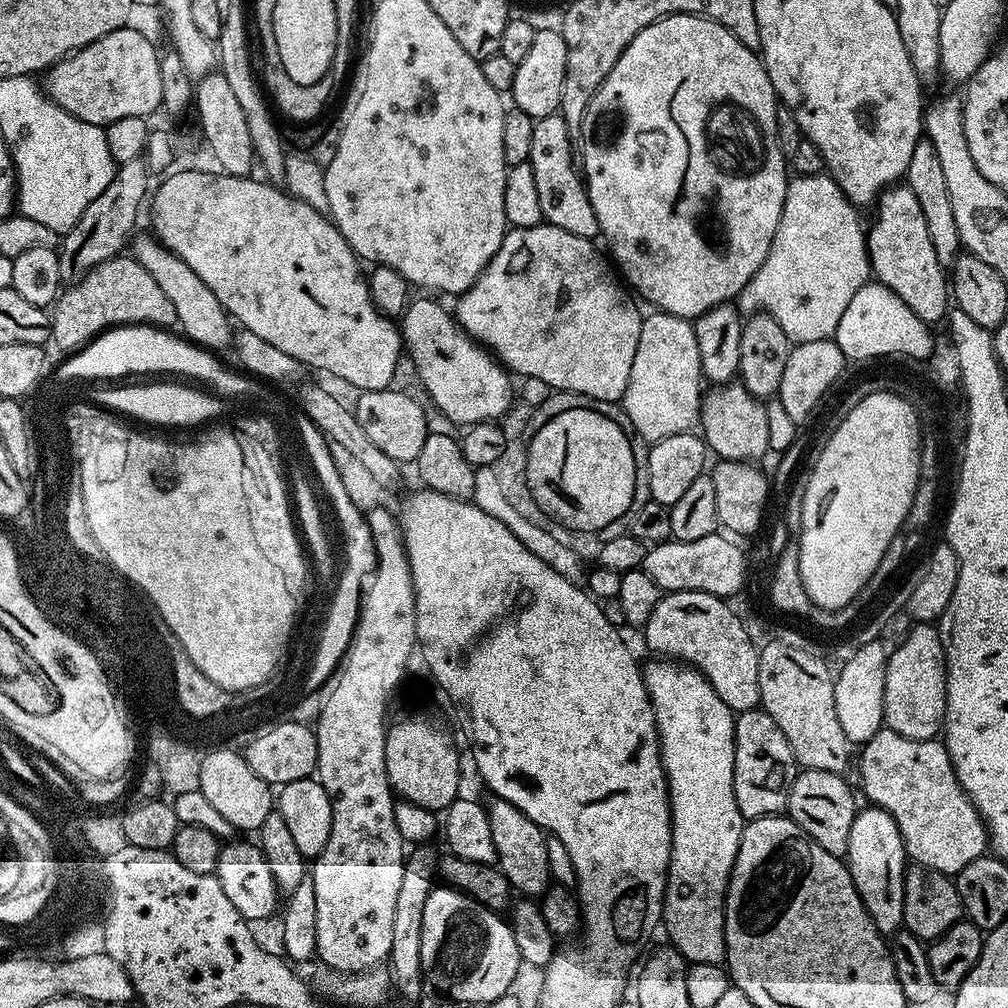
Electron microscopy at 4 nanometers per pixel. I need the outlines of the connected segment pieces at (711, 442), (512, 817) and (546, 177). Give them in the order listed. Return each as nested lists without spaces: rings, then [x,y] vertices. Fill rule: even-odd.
[[[739,382],[731,384],[718,384],[709,387],[703,393],[700,402],[699,431],[702,433],[707,451],[720,460],[743,460],[745,462],[760,462],[764,455],[769,455],[769,423],[765,401],[761,397],[750,394],[744,385]]]
[[[493,799],[487,805],[490,818],[490,834],[494,838],[496,864],[513,889],[520,891],[524,898],[540,898],[550,887],[548,863],[546,862],[546,833],[522,810],[510,802]],[[492,803],[492,804],[491,804]]]
[[[557,114],[536,121],[528,163],[534,170],[534,183],[538,185],[538,203],[542,206],[545,221],[566,230],[566,234],[578,234],[578,238],[592,240],[600,236],[600,227],[598,226],[598,218],[590,206],[588,190],[581,173],[578,171],[577,161],[576,164],[572,161],[572,140],[574,140],[573,133],[569,132],[568,123],[564,121],[563,116]]]

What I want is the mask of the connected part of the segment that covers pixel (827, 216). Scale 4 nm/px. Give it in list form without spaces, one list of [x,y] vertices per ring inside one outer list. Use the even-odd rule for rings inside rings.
[[[821,174],[819,176],[793,175],[788,181],[786,202],[782,210],[782,218],[778,222],[776,237],[774,238],[774,242],[770,242],[770,254],[766,254],[766,262],[762,262],[762,266],[756,271],[754,278],[750,278],[750,282],[746,282],[746,286],[739,294],[738,307],[741,313],[768,312],[778,322],[778,326],[782,326],[782,330],[786,330],[786,334],[793,345],[818,342],[819,340],[835,337],[838,322],[842,322],[842,314],[845,312],[846,306],[850,306],[850,298],[854,298],[854,294],[858,294],[861,286],[869,283],[870,280],[866,228],[865,225],[860,225],[860,216],[856,212],[859,212],[857,207],[848,201],[846,194],[838,186],[838,182],[834,182],[831,176],[827,174]]]

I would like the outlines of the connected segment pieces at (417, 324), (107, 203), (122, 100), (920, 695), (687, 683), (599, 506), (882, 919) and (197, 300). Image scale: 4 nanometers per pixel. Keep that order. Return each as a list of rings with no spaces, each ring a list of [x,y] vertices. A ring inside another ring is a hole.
[[[428,298],[432,300],[416,300],[413,299],[411,303],[409,303],[408,307],[404,309],[404,315],[399,317],[398,327],[400,329],[400,338],[403,344],[403,347],[406,349],[406,356],[412,359],[412,364],[416,367],[416,376],[420,379],[420,384],[422,387],[428,391],[428,396],[430,399],[431,407],[436,408],[441,417],[445,421],[448,420],[452,424],[460,424],[459,426],[467,426],[470,424],[487,424],[489,422],[499,421],[501,418],[499,416],[504,416],[508,412],[508,407],[512,404],[512,380],[513,377],[510,375],[507,368],[504,367],[503,364],[500,363],[499,360],[496,359],[495,356],[492,355],[491,352],[488,351],[487,348],[484,347],[483,344],[479,344],[477,340],[473,340],[471,336],[468,335],[467,332],[464,331],[463,328],[460,327],[455,315],[451,311],[448,312],[443,308],[442,305],[439,304],[439,299],[436,298]]]
[[[138,159],[119,165],[114,174],[114,182],[110,182],[110,186],[106,186],[106,190],[102,190],[102,194],[98,194],[98,198],[94,198],[94,202],[90,202],[90,206],[86,206],[82,218],[78,218],[78,222],[71,230],[63,233],[61,240],[64,241],[58,244],[58,255],[60,258],[60,278],[65,285],[78,283],[85,274],[97,268],[102,262],[113,260],[114,257],[121,255],[125,251],[126,245],[133,239],[132,227],[136,224],[136,215],[139,214],[143,204],[145,207],[150,196],[148,168],[144,163],[143,159]]]
[[[132,27],[114,30],[53,64],[47,69],[43,77],[45,80],[42,80],[44,93],[55,104],[62,106],[62,110],[74,114],[74,118],[82,118],[82,122],[106,126],[110,122],[118,122],[118,118],[151,117],[151,112],[162,105],[161,53],[156,52],[155,46],[138,29]]]
[[[917,623],[911,632],[899,641],[900,661],[896,658],[888,661],[887,695],[894,698],[900,707],[901,716],[892,720],[891,727],[904,734],[909,731],[912,720],[916,720],[925,712],[932,716],[935,712],[943,713],[946,708],[946,672],[936,665],[942,656],[942,636],[935,632],[931,623]]]
[[[664,658],[644,664],[644,685],[660,731],[660,760],[668,780],[668,805],[672,807],[672,857],[664,885],[662,928],[668,931],[671,947],[692,964],[725,963],[728,951],[724,937],[724,894],[738,854],[746,823],[734,794],[734,750],[736,722],[732,709],[718,698],[714,686],[697,668]]]
[[[590,409],[566,410],[558,414],[526,444],[525,472],[530,495],[545,514],[566,526],[571,532],[599,534],[602,526],[622,518],[638,496],[638,476],[634,472],[634,454],[631,453],[629,433],[623,431],[610,417]]]
[[[875,806],[861,807],[850,826],[850,842],[846,863],[848,872],[862,898],[866,910],[872,915],[876,928],[881,934],[896,934],[904,922],[904,874],[906,853],[904,839],[886,810]]]
[[[151,235],[139,236],[131,241],[131,255],[148,271],[150,278],[162,286],[162,294],[170,298],[174,305],[176,324],[181,328],[179,331],[191,343],[205,350],[217,350],[227,344],[229,347],[234,340],[234,324],[222,302],[214,298],[214,290],[210,290],[210,286],[206,286],[206,282],[202,282],[202,278],[198,278],[198,274],[194,274],[194,270],[190,270],[190,266],[186,266],[186,262],[182,262],[182,258],[178,258],[175,252],[165,248],[159,239]]]

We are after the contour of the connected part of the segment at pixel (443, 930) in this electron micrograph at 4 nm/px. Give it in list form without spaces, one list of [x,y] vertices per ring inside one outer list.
[[[447,886],[433,887],[426,898],[426,910],[422,910],[422,974],[429,993],[437,992],[456,1004],[479,1006],[482,1002],[494,1002],[513,991],[512,983],[522,969],[518,946],[514,946],[512,925],[503,915],[486,908],[465,892],[457,892]]]

